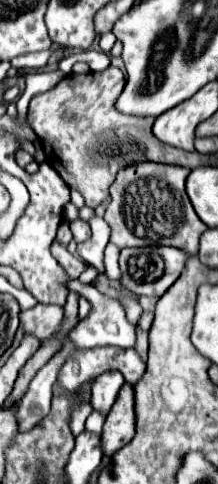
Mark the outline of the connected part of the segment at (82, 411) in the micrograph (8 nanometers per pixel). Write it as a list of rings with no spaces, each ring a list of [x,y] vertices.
[[[80,403],[80,405],[72,405],[72,413],[70,413],[70,429],[74,435],[80,435],[84,431],[84,421],[86,417],[92,413],[92,405],[90,403]]]

